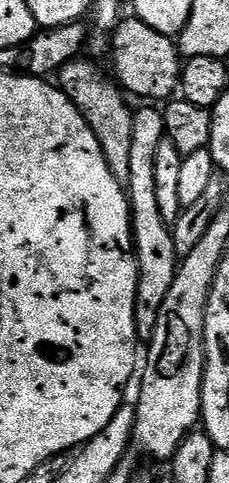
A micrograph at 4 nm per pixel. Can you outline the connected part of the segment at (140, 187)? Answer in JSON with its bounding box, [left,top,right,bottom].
[126,106,178,341]

